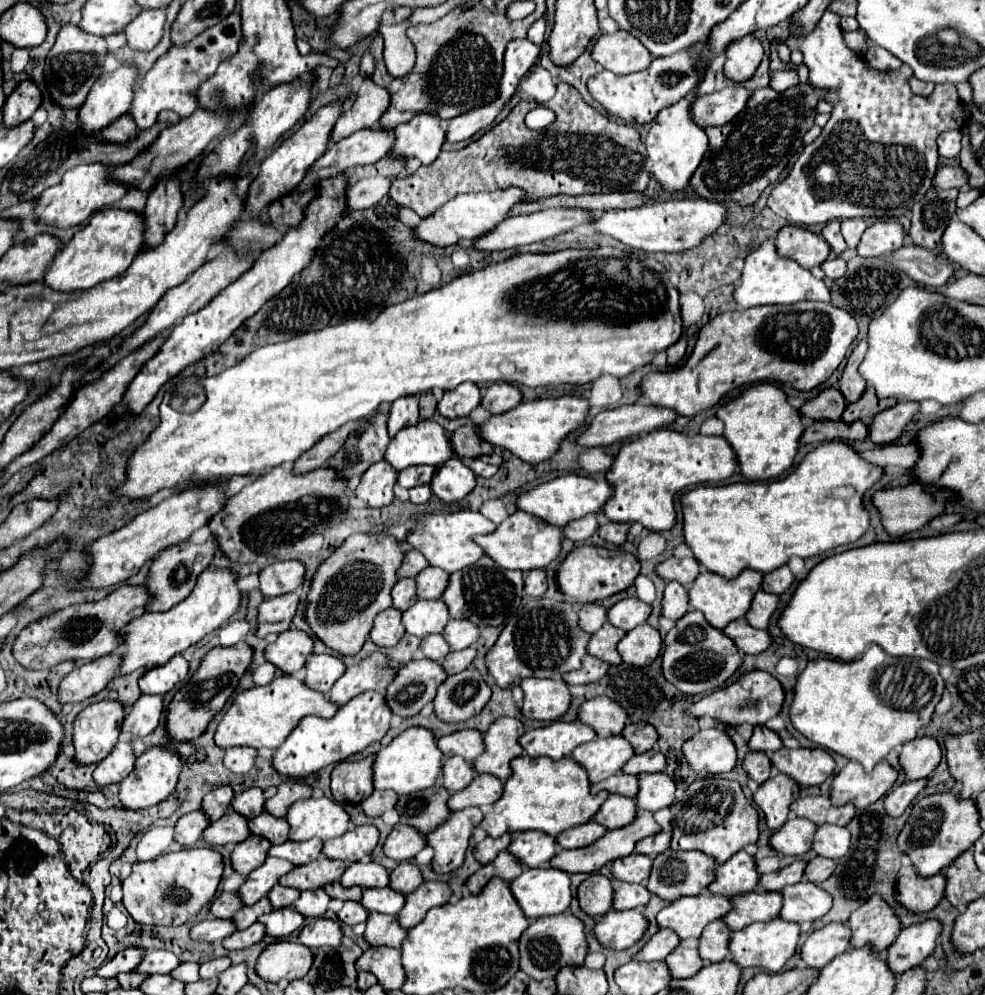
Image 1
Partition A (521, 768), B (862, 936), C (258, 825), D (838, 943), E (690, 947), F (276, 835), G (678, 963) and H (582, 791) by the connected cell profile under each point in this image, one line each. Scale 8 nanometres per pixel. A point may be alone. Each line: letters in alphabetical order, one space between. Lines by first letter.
A H
B
C F
D
E G

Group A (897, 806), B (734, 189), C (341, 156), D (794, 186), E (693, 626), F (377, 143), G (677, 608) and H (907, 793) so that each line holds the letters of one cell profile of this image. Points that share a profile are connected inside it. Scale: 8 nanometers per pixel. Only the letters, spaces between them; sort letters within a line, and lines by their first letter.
A H
B
C F
D
E
G

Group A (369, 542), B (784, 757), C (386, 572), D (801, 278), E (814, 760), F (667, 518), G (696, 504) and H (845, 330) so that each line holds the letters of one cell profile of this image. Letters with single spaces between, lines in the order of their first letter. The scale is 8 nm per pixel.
A C
B E
D
F
G
H

